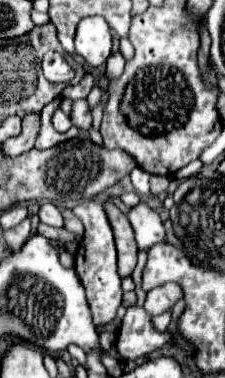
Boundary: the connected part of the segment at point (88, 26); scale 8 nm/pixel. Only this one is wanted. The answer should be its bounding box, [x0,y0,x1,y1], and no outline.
[75,16,111,68]

